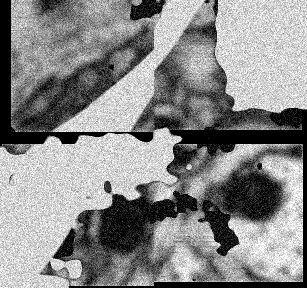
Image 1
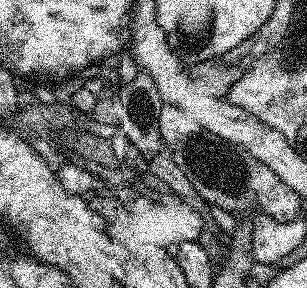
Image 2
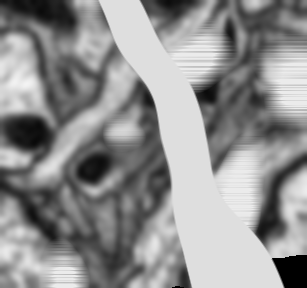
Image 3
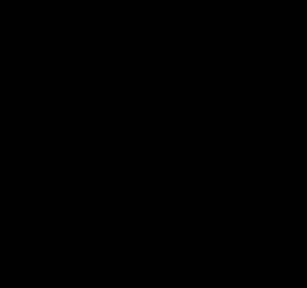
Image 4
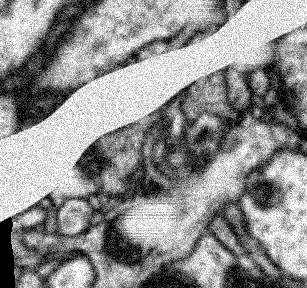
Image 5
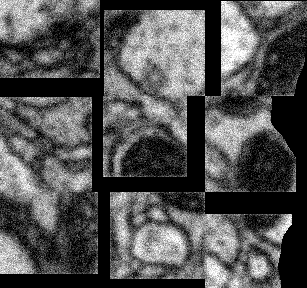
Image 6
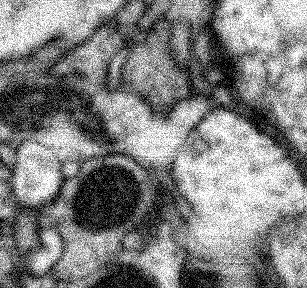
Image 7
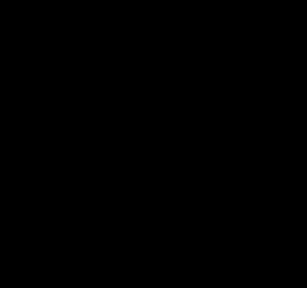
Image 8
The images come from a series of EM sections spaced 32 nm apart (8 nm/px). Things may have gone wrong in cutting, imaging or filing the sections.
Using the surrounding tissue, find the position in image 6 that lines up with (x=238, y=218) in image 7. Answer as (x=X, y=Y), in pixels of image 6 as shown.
(x=235, y=42)

